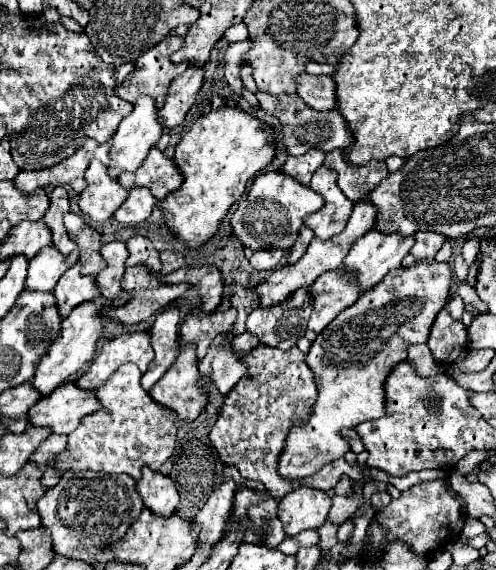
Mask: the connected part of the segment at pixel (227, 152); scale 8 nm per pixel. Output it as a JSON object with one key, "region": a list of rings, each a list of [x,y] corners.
{"region":[[[220,106],[200,116],[176,146],[174,162],[184,174],[184,184],[162,200],[164,222],[188,246],[198,248],[218,230],[228,208],[240,200],[246,182],[264,170],[276,156],[272,128],[238,106]]]}

